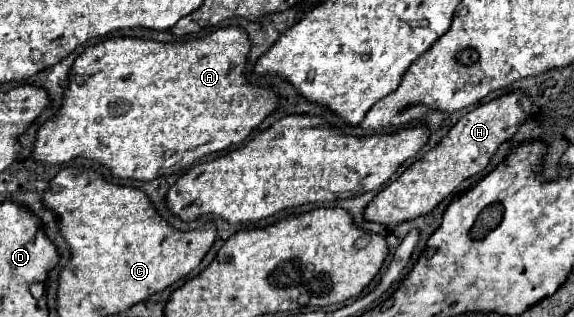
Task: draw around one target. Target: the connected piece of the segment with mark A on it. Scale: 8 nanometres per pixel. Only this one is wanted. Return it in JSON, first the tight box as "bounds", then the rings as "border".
{"bounds":[33,26,279,180],"border":[[[237,26],[219,28],[219,30],[215,30],[213,34],[209,34],[205,38],[195,38],[195,40],[187,40],[187,42],[157,42],[157,40],[147,40],[147,38],[137,38],[137,36],[105,38],[103,42],[85,48],[85,52],[77,56],[77,60],[73,64],[73,74],[79,80],[69,80],[69,88],[65,92],[61,110],[39,128],[37,144],[35,144],[35,150],[33,150],[33,158],[43,162],[43,164],[63,164],[63,162],[69,162],[71,158],[85,156],[85,158],[93,158],[93,160],[109,166],[111,172],[117,178],[155,180],[159,176],[175,174],[175,172],[181,172],[181,170],[189,168],[187,164],[195,162],[197,158],[203,158],[207,154],[225,150],[231,144],[243,142],[251,134],[251,130],[255,126],[259,126],[279,104],[279,94],[271,86],[255,86],[255,84],[251,84],[247,80],[245,68],[247,68],[247,62],[249,62],[249,50],[251,50],[249,36],[247,36],[247,32],[243,28],[237,28]]]}

